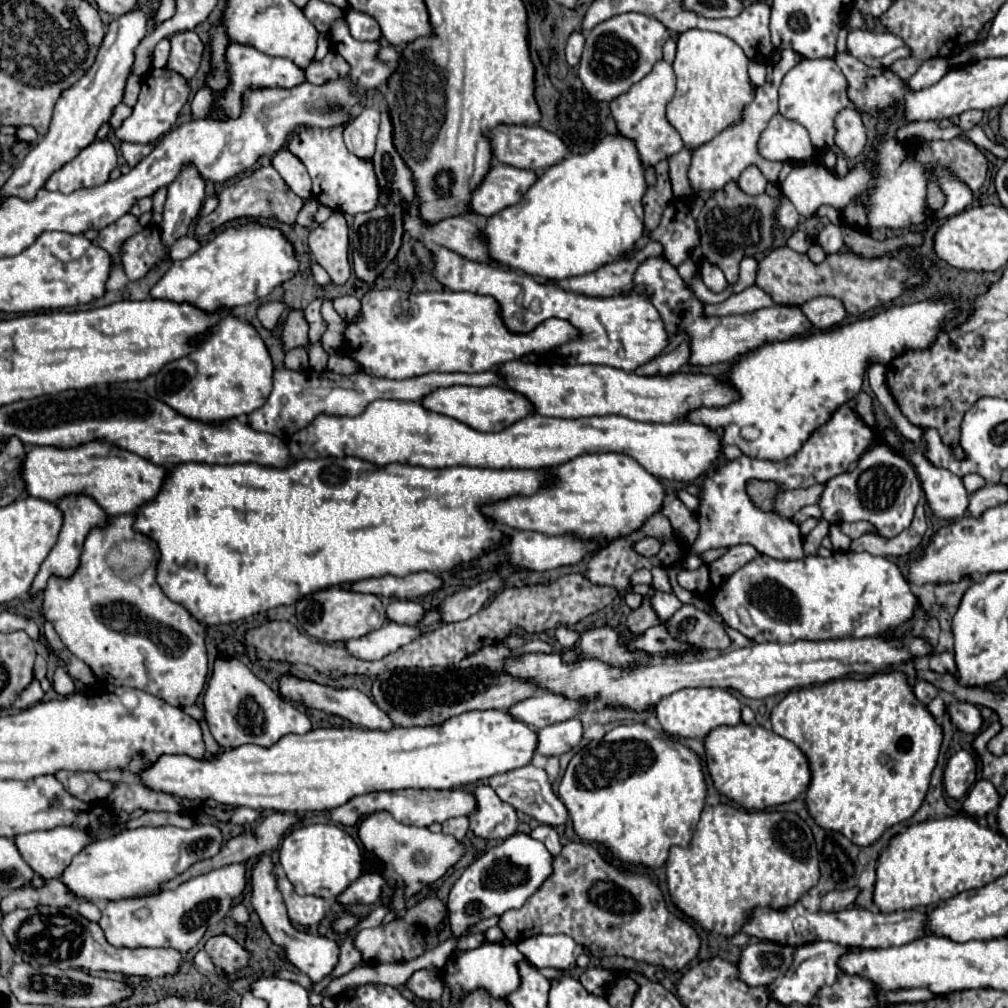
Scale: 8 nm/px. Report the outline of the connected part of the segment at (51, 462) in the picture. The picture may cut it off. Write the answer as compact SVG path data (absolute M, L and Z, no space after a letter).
M104 439L88 441L76 447L30 447L22 469L28 495L56 503L72 491L92 495L108 515L136 513L160 493L168 471L152 461L116 447Z

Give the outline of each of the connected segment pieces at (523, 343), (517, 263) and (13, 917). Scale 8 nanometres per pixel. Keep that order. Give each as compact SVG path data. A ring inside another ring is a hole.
M443 287L436 293L402 293L396 289L374 289L368 291L362 297L362 319L348 325L348 355L354 357L358 363L362 363L364 371L376 377L386 379L408 379L416 375L426 375L432 371L438 373L480 373L496 369L508 361L516 361L524 355L536 353L542 355L554 347L560 347L568 341L578 339L578 329L564 319L550 317L536 325L528 333L512 333L500 313L500 305L490 295L478 295L478 293L464 293L464 291L451 291Z
M606 135L584 155L570 155L554 167L548 167L528 189L520 203L488 217L484 235L488 239L490 257L496 263L524 271L540 279L566 279L586 275L602 265L622 257L632 257L636 241L644 233L642 197L648 185L636 143L624 135Z
M36 907L16 909L4 917L2 927L8 943L22 961L38 961L40 965L56 965L60 969L88 969L88 971L112 971L122 975L160 977L176 973L180 969L180 953L172 949L150 949L150 947L120 947L116 949L104 937L98 923L84 919L74 907Z

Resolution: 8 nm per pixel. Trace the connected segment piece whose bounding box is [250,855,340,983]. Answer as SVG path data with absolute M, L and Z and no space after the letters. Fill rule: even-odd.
M260 855L258 861L250 867L250 885L252 885L252 895L250 895L250 901L252 901L252 907L254 911L258 913L264 929L270 933L270 937L274 939L274 943L282 945L284 951L286 951L286 957L300 969L304 971L312 983L318 983L322 977L326 977L336 961L338 961L338 945L332 941L332 939L320 939L320 937L314 937L310 933L300 933L292 927L288 915L286 915L286 905L284 905L284 899L278 891L278 885L276 885L276 877L272 875L274 871L274 863L268 855Z

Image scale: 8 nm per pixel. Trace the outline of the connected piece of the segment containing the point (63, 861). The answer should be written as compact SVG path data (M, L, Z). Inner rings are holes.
M56 827L52 831L16 835L14 843L36 875L42 875L44 879L58 879L60 871L64 871L72 857L80 853L92 839L94 835L88 831Z

